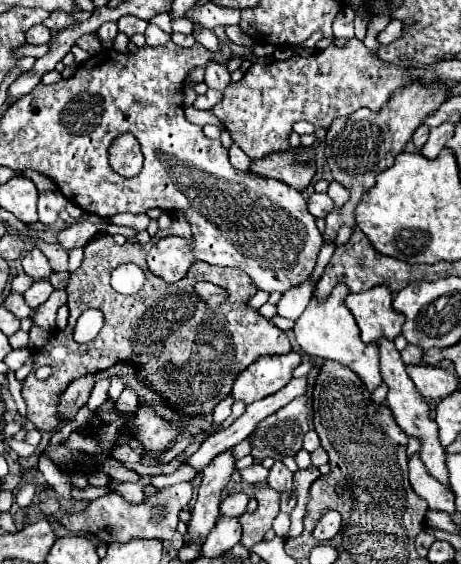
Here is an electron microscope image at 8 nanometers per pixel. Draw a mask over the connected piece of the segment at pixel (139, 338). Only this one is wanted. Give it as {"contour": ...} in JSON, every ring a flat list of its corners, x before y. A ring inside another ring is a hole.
{"contour":[[175,211,173,217,171,217,171,227,167,231,159,231,145,245,131,243,131,241,125,243,125,245,117,245,111,235,97,235,91,243,85,245,83,263,81,263,81,267,77,271,73,271,69,275,69,283,65,287,65,291,67,291,67,305,69,305,69,311,71,311,69,325,65,329,55,329,53,335,51,335,51,339,47,341,47,345,35,349,33,369,49,365,51,367,51,375,45,381,39,381,35,377,35,371,31,371,27,375,27,379,23,381,23,399,27,403,27,419,39,431,55,431,61,425,61,417,59,417,59,411,57,411,59,395,75,379,79,379,79,377,83,377,87,373,97,373,97,371,109,369,109,367,113,367,115,363,121,363,121,361,125,361,129,365,135,365,137,367,137,377,143,379,149,385,149,389,153,389,155,393,159,393,161,399,165,399,165,403,169,407,173,407,175,411,179,411,179,413,183,413,185,417,191,419,191,417,213,413,215,405,219,401,223,401,227,395,231,395,231,387,233,387,233,381,237,379,237,375,241,371,245,371,253,361,257,361,257,357,263,357,263,355,283,355,283,353,291,351,291,343,289,343,287,335,281,329,277,329,269,319,261,317,257,309,253,309,253,307,247,305,247,301,253,297,253,293,257,293,257,289,255,289,255,283,251,281,251,277,247,277,247,273,243,273,241,269,215,267,215,265,207,265,207,263,195,263,193,269,185,275,185,279,181,279,179,283,173,283,173,285,169,285,165,281,159,281,159,277,151,277,151,273,147,271,147,263,145,263,145,257,147,257,149,249,153,247,153,243,157,243,157,241,169,235,169,233,179,235,181,231,191,231,191,229,189,229,187,219,183,217,183,211],[123,263,135,263,135,265,139,265,147,273,147,281,145,281,141,293,137,293,137,295,121,295,121,293,117,293,109,285,109,277,111,277,113,269,117,269],[197,281,209,281,209,283,225,289,227,295,229,295,227,303,221,305,221,307,217,307,217,309,207,307,201,301,201,297,195,293,195,289,193,289],[147,297,151,297,151,299,155,297,155,303,167,297,167,309,155,309,155,313,153,313,145,305],[89,307,103,311,105,325,99,331,99,337,95,337,91,343,79,345,79,343,73,341,73,327,75,327,77,317,85,309,89,309]]}

